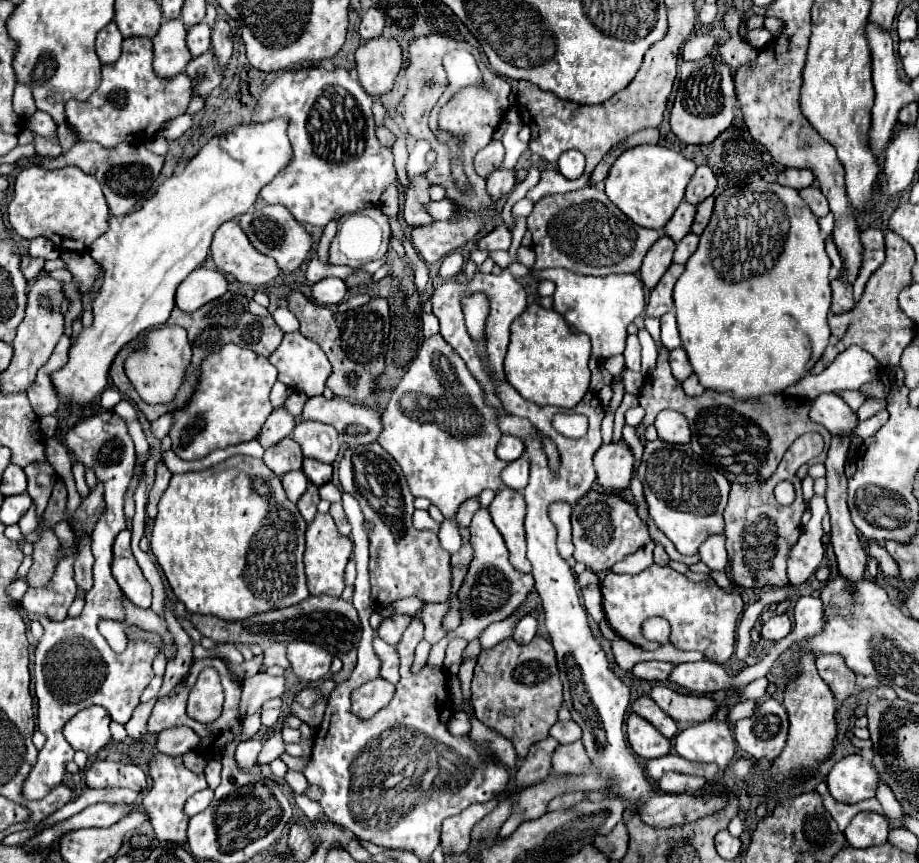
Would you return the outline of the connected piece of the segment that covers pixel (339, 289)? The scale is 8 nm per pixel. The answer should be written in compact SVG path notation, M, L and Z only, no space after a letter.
M321 279L317 283L311 285L311 295L313 301L319 305L339 305L345 299L347 287L343 283L343 279Z

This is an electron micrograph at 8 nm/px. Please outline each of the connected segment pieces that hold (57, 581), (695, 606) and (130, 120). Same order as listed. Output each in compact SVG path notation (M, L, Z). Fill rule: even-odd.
M59 521L53 527L53 533L61 543L63 557L57 561L49 585L29 589L23 595L21 605L29 613L45 615L53 621L63 621L67 617L69 605L77 597L77 585L73 581L73 561L77 557L77 551L75 551L75 537L67 521Z
M651 565L637 575L615 575L607 573L601 581L603 593L603 613L607 623L625 641L653 651L659 643L645 641L641 637L641 623L647 617L659 615L669 621L671 635L669 641L681 651L701 651L709 661L725 663L735 649L735 627L743 613L743 599L739 593L725 593L713 577L693 583L685 575L673 571L671 567Z
M127 37L123 55L113 65L103 65L103 77L97 91L87 101L67 101L65 121L79 141L99 143L101 147L117 147L119 143L139 143L153 139L157 131L171 119L183 115L193 97L191 79L179 73L171 79L159 79L153 71L153 43L149 37Z

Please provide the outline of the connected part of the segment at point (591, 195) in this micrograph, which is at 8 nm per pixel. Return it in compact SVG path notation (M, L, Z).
M597 187L539 199L527 217L527 229L533 235L533 249L537 253L535 269L563 267L577 275L637 273L643 257L661 237L655 229L635 225Z

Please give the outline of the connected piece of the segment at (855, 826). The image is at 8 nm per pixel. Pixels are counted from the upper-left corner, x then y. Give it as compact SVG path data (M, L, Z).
M871 811L857 813L849 827L845 829L847 843L851 847L873 847L873 845L883 845L887 843L889 837L889 821Z

